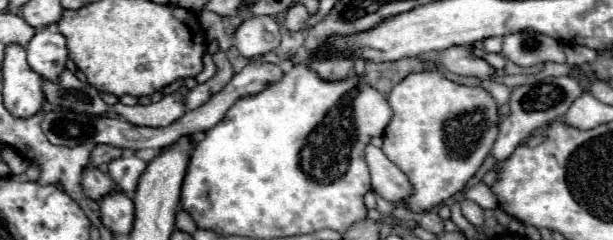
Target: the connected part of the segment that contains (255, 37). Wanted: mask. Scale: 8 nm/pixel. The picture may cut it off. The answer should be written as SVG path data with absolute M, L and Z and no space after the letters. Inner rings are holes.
M250 17L234 33L242 57L256 59L280 45L280 27L272 17Z

